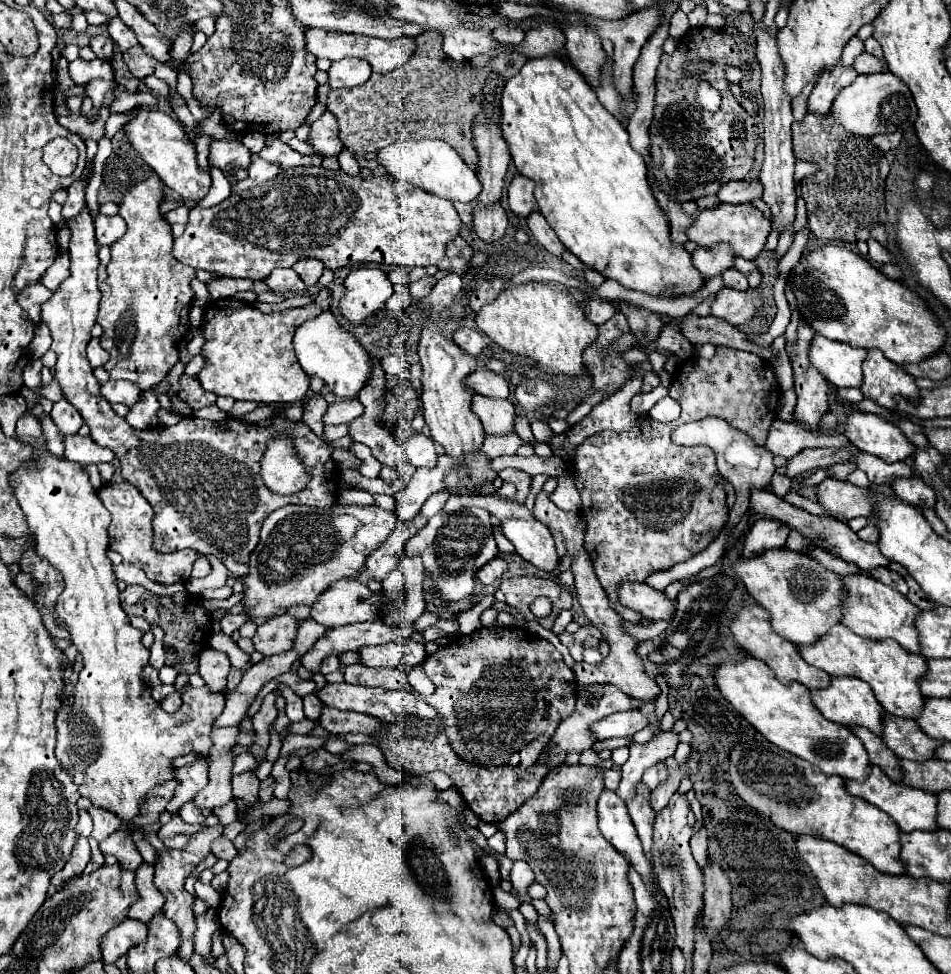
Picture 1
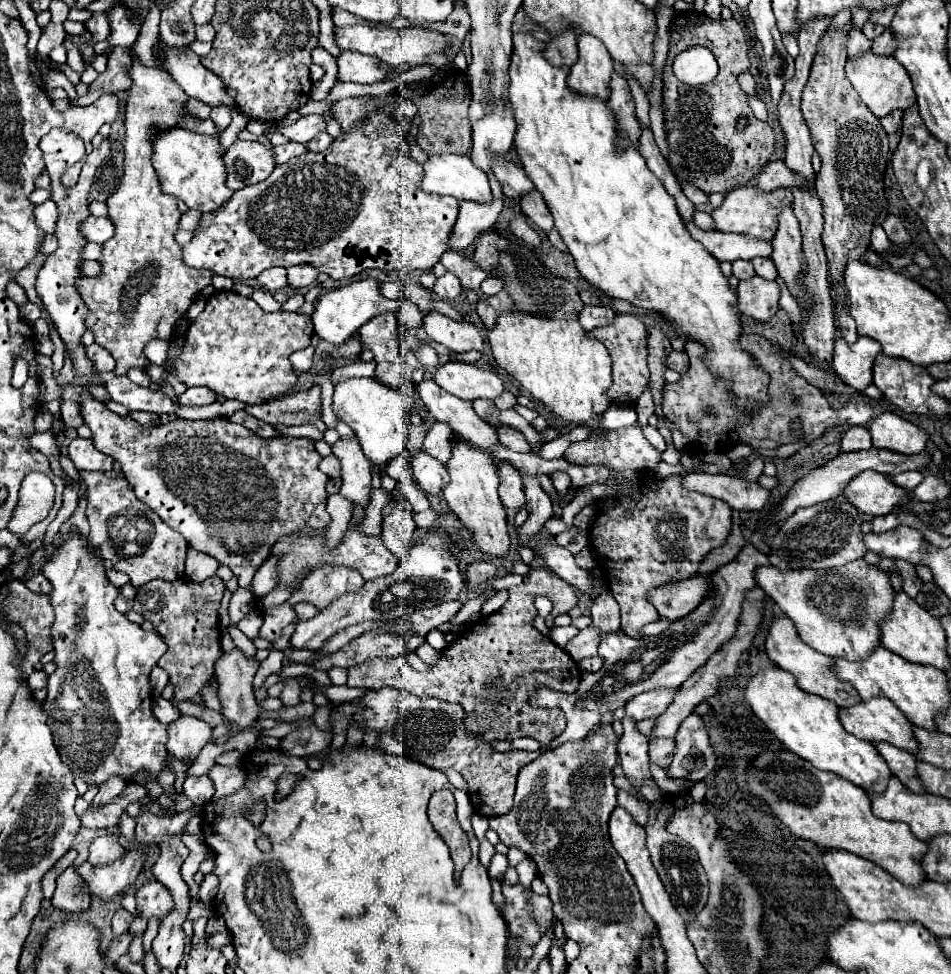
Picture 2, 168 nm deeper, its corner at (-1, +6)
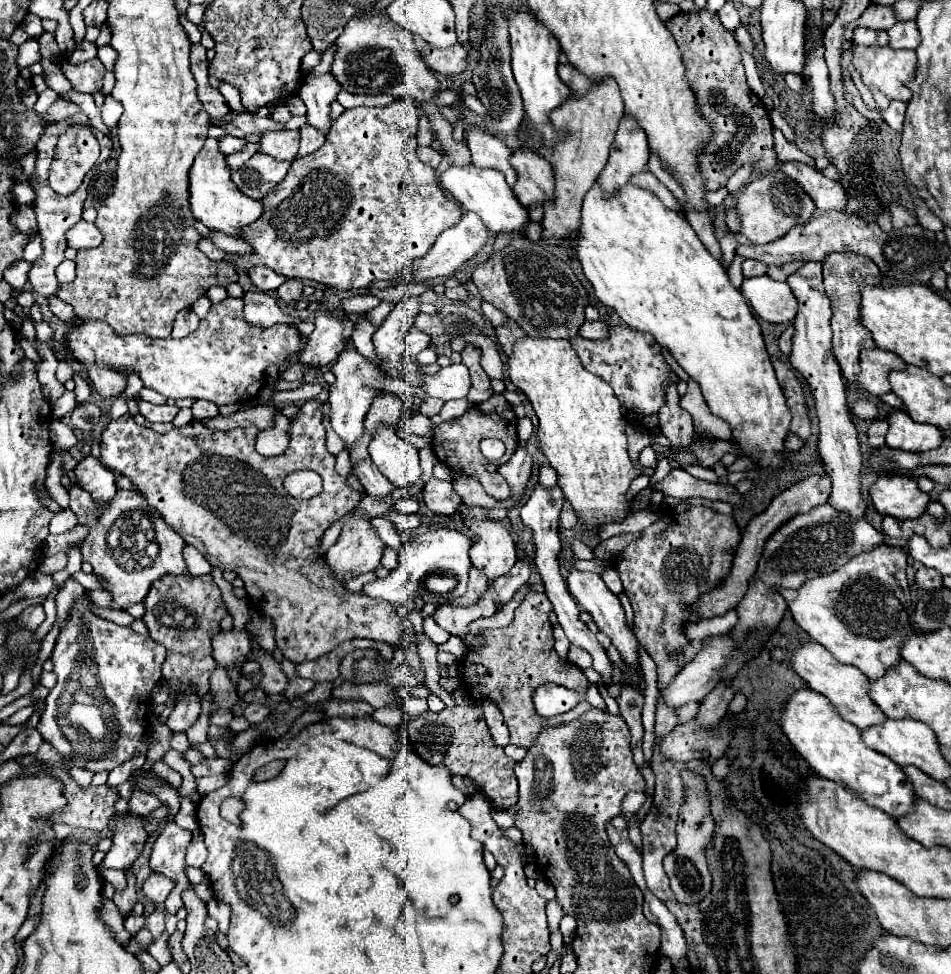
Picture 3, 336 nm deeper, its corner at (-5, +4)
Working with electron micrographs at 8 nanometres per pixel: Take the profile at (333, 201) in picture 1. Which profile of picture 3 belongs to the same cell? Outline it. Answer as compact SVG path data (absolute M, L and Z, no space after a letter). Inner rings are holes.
M394 99L390 105L386 107L356 107L356 109L346 109L338 119L332 121L332 129L326 137L326 143L310 153L310 155L304 155L304 157L296 157L292 161L292 167L288 171L288 177L272 191L268 193L262 203L264 203L264 215L244 227L242 235L244 235L244 241L248 241L256 253L252 255L232 255L232 261L236 263L236 269L238 271L246 271L248 267L252 265L266 265L270 269L274 269L276 273L284 275L286 279L310 279L310 281L316 281L316 283L322 283L326 287L334 287L338 291L356 291L356 289L366 289L372 281L390 281L394 279L412 259L418 259L418 257L424 257L436 237L444 231L444 229L450 229L452 225L456 225L456 221L460 221L460 209L454 201L446 199L442 195L442 191L438 189L436 185L436 177L434 177L434 169L432 167L426 167L424 163L418 161L416 157L416 129L418 129L418 107L408 101L408 99Z

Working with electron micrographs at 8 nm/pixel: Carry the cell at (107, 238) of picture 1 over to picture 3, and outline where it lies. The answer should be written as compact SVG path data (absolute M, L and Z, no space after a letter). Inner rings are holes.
M78 221L66 233L66 237L68 237L68 247L72 249L90 249L102 243L102 233L96 229L94 223L88 223L88 221Z

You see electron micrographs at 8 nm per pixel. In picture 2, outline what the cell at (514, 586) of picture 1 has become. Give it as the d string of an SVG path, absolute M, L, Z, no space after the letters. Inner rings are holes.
M532 569L526 577L528 579L522 585L508 589L510 597L502 609L468 625L468 629L460 633L452 645L442 649L438 663L430 665L428 671L412 669L406 655L382 657L348 667L346 685L362 689L396 687L412 695L428 695L450 703L460 703L466 713L466 729L490 745L494 741L512 741L520 737L532 737L542 745L548 745L566 727L564 711L532 707L530 695L538 687L548 687L570 695L576 691L582 671L562 647L554 645L550 637L540 635L540 631L532 627L532 619L538 615L538 611L530 603L534 603L536 595L548 595L552 599L554 609L545 618L546 626L552 628L559 613L568 613L572 607L576 607L578 597L574 587L552 571Z

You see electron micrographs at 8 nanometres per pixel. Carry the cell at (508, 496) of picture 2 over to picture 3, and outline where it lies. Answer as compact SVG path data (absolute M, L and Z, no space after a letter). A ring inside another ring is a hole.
M492 395L488 401L472 405L462 417L450 419L440 423L434 429L434 437L432 437L432 451L436 453L438 461L442 461L446 467L450 467L452 471L464 471L468 475L476 475L482 483L482 487L486 489L486 493L490 497L494 497L496 501L504 501L510 495L510 489L504 481L504 477L500 473L486 473L486 465L492 463L488 461L482 453L480 453L480 441L486 437L496 437L500 441L504 441L506 445L506 455L502 461L496 461L494 465L500 465L504 461L508 461L508 457L512 457L512 453L518 447L518 435L516 435L516 413L514 409L508 405L508 401L504 399L504 395Z

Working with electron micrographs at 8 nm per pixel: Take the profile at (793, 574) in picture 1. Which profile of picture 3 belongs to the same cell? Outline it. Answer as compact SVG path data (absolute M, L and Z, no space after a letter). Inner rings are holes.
M876 545L872 553L852 557L844 569L814 577L796 591L780 591L794 621L840 663L858 667L868 679L880 679L900 663L900 645L910 631L910 587L906 579L906 551L892 545Z

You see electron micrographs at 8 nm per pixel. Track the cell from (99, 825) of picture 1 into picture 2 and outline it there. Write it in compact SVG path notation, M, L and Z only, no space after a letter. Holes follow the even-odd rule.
M112 777L108 783L104 783L102 787L100 787L100 791L96 793L96 797L94 797L94 801L92 801L92 807L100 807L100 805L106 805L106 803L110 803L114 797L118 797L122 791L124 791L124 779L120 779L120 777Z

